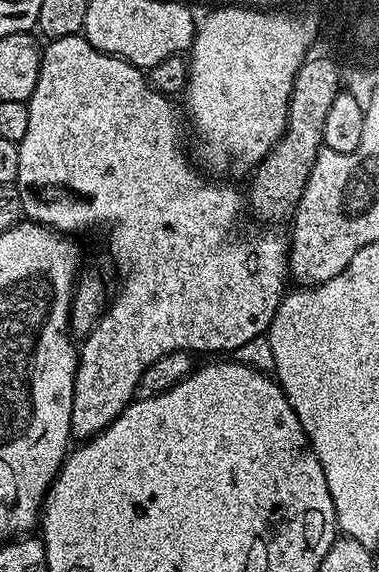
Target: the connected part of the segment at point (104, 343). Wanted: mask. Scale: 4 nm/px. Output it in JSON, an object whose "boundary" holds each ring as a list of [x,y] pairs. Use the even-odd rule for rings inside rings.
{"boundary":[[[82,34],[47,40],[42,54],[37,86],[33,86],[31,99],[26,103],[29,110],[29,130],[25,130],[25,138],[18,143],[21,167],[17,169],[19,175],[17,191],[22,215],[28,221],[46,224],[47,227],[64,234],[76,234],[75,232],[83,232],[86,228],[107,228],[107,252],[111,255],[120,278],[123,279],[123,285],[117,288],[103,317],[96,322],[95,329],[82,341],[77,352],[79,365],[75,368],[73,382],[71,435],[76,441],[82,442],[107,429],[127,409],[128,404],[136,399],[137,389],[142,385],[145,370],[149,370],[149,366],[153,366],[157,358],[165,358],[165,354],[174,352],[235,354],[238,348],[253,343],[258,336],[260,339],[273,322],[273,314],[288,291],[289,240],[284,233],[282,236],[279,230],[271,226],[255,226],[259,228],[249,229],[247,236],[239,232],[239,219],[242,218],[243,212],[245,216],[244,197],[233,185],[206,180],[202,176],[204,173],[198,167],[191,168],[190,162],[187,161],[187,152],[183,149],[183,140],[179,137],[179,116],[171,105],[174,103],[151,88],[147,83],[144,69],[135,68],[128,60],[97,50]]]}

